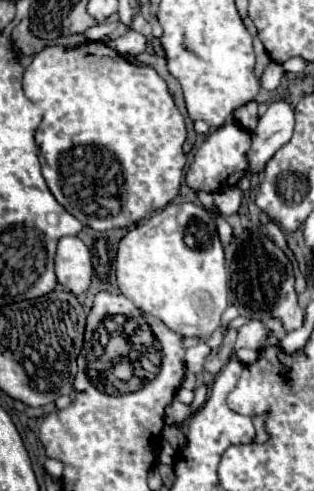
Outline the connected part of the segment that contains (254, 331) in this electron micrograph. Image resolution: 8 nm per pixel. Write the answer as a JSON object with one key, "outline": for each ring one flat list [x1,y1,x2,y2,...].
{"outline":[[252,320,250,324,246,324,238,330,236,344,238,344,238,348,260,350,268,340,270,340,270,344,278,344,276,336,272,336,272,332,268,332,268,328,264,328,264,324,260,320]]}

